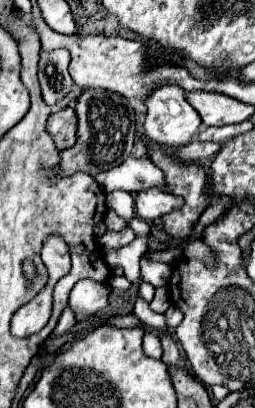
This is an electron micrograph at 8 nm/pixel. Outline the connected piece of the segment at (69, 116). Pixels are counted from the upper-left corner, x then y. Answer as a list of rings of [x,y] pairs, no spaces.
[[[73,108],[59,110],[49,116],[47,132],[55,140],[57,150],[65,150],[75,144],[75,130],[77,130],[77,116]]]

